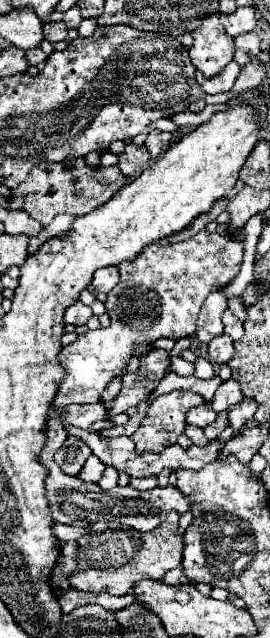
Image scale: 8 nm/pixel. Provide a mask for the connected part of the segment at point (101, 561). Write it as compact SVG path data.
M170 512L168 518L150 532L128 526L120 526L116 530L92 530L90 536L78 540L78 570L74 572L74 576L70 576L70 584L86 592L104 590L114 596L124 596L138 580L162 580L168 570L182 564L184 536L178 532L178 518L178 512Z

